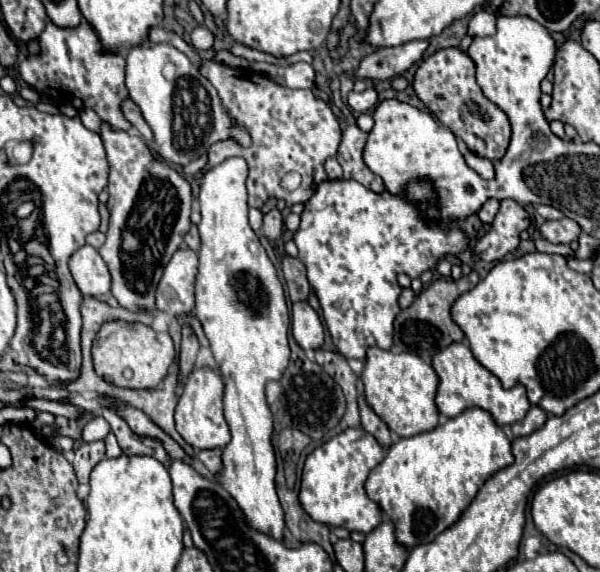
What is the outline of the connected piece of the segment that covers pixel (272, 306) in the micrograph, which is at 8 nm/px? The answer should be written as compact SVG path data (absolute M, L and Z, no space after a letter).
M229 157L221 165L205 171L201 177L199 203L201 203L201 249L199 249L199 273L195 281L195 317L201 321L203 331L209 339L213 357L225 379L225 421L231 429L231 441L223 447L223 467L213 477L223 489L237 501L239 509L245 513L247 525L265 533L277 541L283 541L285 515L275 493L275 449L271 443L273 435L273 413L265 397L265 385L269 381L279 381L289 363L289 309L285 303L283 285L277 277L277 269L269 261L259 237L247 219L247 161L243 157Z

